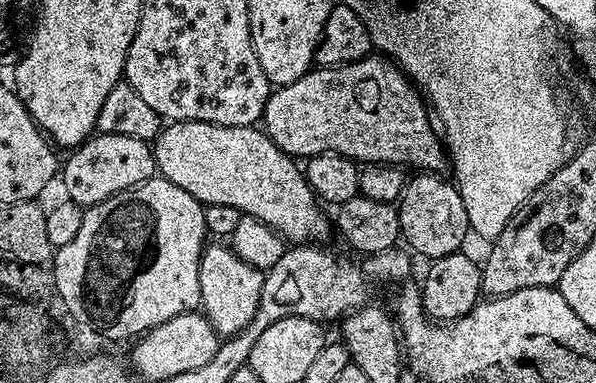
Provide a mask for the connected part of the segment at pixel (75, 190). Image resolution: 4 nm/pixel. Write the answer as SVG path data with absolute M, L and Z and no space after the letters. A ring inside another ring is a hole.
M97 133L81 142L72 150L69 158L64 158L63 168L59 173L59 181L65 184L64 196L70 201L82 207L97 205L101 201L106 201L108 197L113 197L117 193L122 193L125 189L133 189L137 185L142 185L149 181L157 173L157 161L153 157L153 151L148 141L140 141L131 135L111 135L110 133Z

